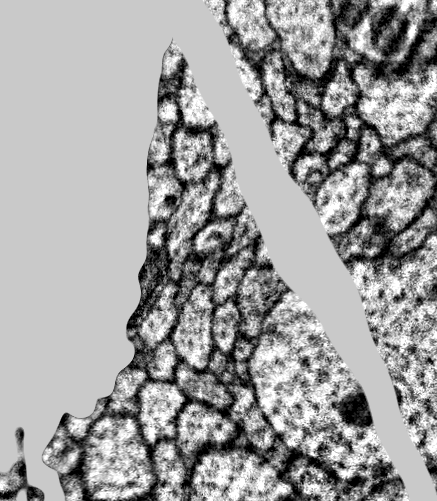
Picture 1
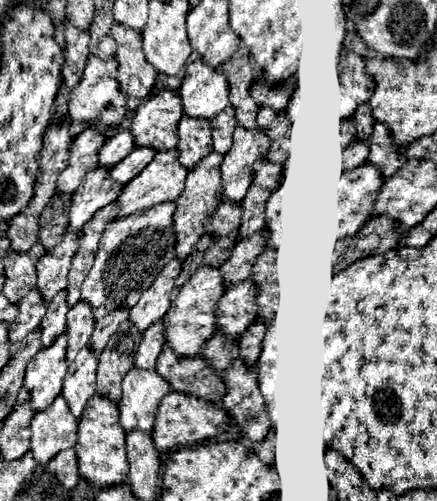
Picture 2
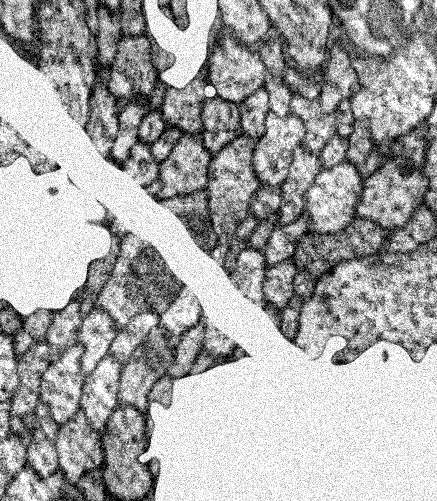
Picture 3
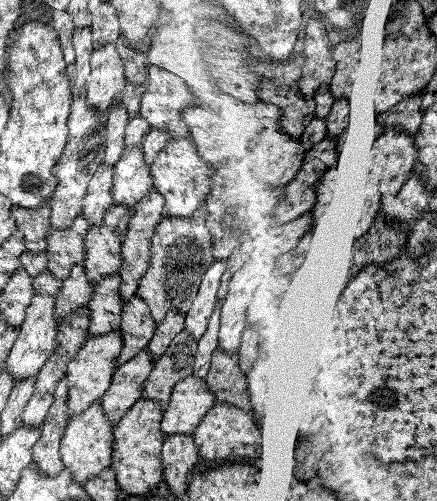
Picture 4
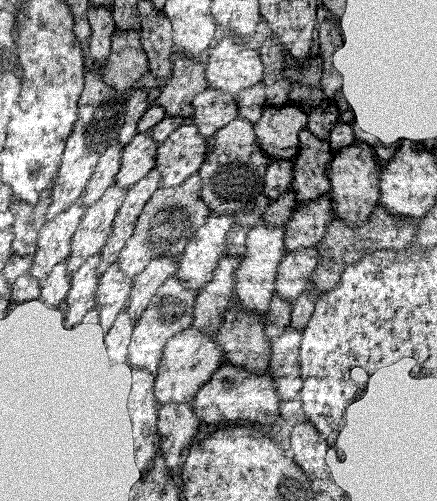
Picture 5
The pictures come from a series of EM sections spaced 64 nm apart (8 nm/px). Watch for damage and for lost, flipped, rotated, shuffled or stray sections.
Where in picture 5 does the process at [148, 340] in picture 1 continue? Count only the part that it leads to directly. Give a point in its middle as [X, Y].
[207, 246]

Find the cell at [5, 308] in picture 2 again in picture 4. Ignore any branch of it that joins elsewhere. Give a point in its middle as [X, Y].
[47, 283]

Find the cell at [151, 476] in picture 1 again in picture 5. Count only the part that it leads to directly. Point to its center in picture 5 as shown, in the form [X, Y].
[134, 415]

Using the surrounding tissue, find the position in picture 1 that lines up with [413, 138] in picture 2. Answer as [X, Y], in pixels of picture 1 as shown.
[403, 135]

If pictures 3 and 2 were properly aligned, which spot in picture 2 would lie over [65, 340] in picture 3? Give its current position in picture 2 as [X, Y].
[59, 322]

